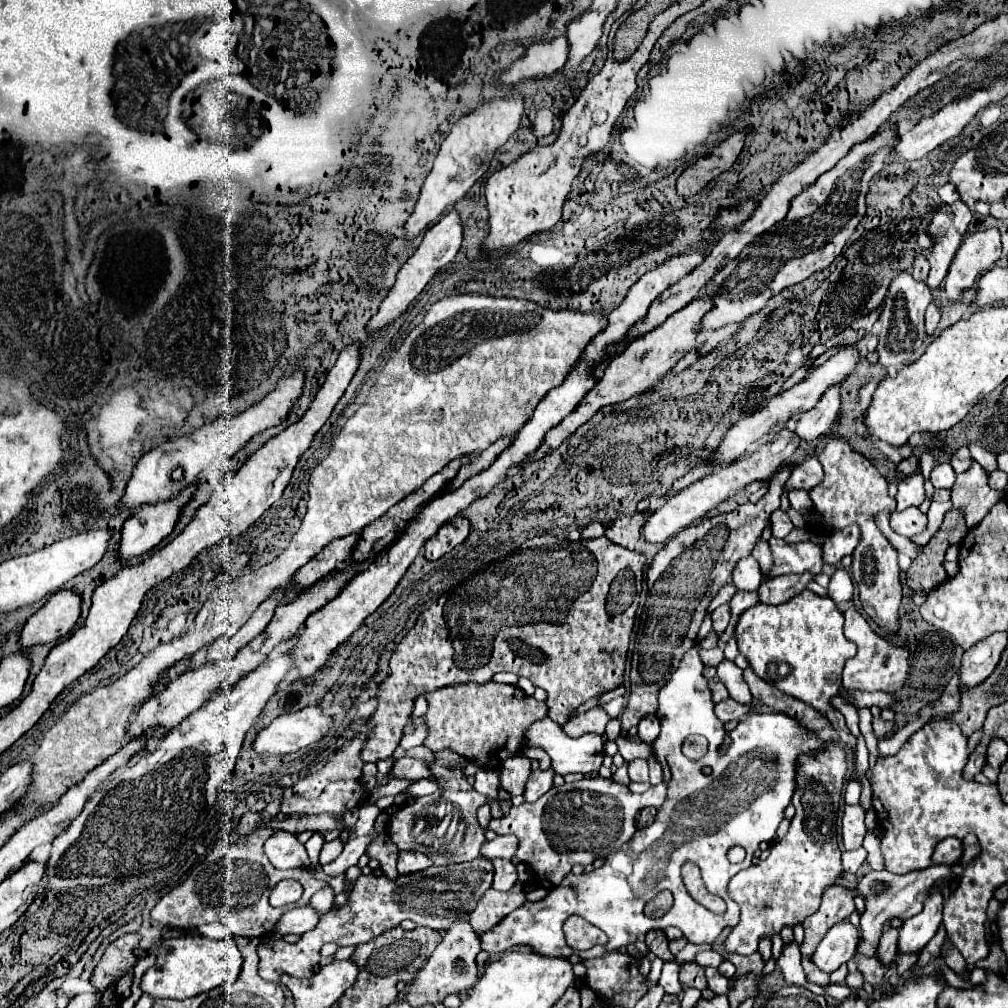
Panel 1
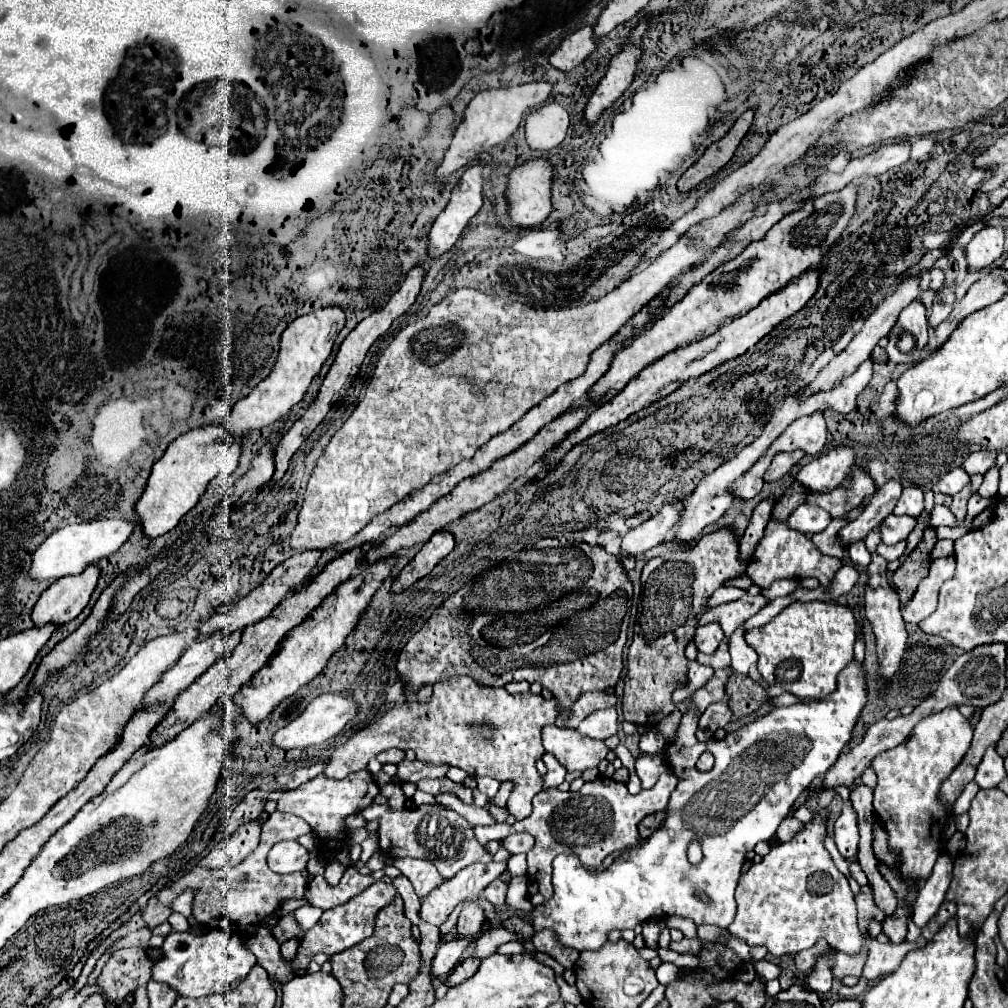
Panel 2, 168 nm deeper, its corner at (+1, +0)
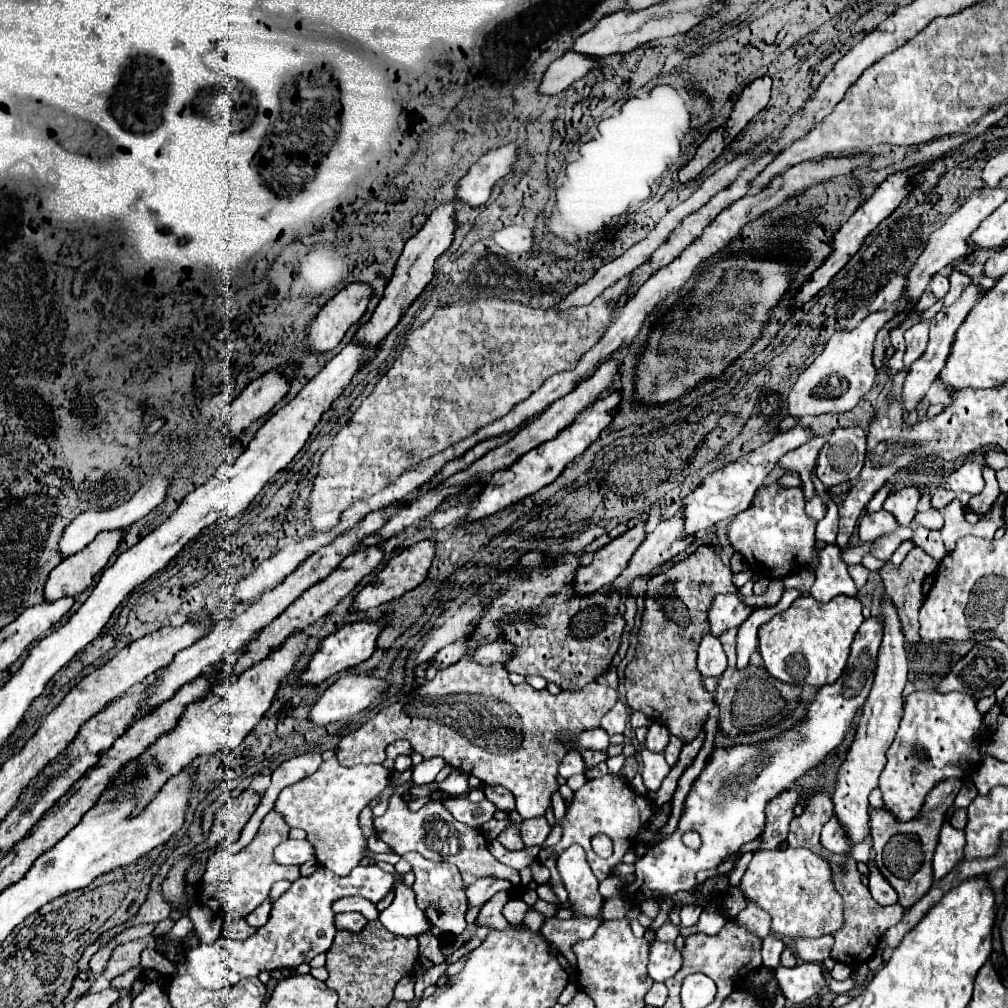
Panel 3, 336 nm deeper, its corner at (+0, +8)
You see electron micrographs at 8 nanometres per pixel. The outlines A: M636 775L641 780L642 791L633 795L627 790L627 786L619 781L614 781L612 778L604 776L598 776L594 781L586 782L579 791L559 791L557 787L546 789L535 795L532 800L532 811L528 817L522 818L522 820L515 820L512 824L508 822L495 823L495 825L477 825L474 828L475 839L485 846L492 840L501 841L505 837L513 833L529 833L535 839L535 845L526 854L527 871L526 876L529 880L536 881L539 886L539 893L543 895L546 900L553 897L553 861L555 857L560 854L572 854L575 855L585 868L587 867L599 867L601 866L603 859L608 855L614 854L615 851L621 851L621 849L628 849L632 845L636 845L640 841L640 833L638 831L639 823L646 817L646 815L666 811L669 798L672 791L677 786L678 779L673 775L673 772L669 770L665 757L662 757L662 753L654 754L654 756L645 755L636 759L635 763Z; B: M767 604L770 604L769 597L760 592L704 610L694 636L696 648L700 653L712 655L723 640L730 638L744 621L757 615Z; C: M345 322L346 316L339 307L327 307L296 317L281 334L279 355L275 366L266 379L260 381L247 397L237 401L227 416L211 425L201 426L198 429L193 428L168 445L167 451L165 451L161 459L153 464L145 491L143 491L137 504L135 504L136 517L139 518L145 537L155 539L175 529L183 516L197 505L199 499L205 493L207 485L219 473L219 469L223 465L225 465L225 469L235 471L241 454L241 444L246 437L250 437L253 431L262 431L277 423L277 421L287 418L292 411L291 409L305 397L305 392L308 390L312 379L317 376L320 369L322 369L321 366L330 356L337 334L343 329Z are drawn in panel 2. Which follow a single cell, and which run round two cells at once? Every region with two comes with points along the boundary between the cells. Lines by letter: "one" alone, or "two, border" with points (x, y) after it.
A: two, border (668, 769), (652, 786), (642, 789)
B: two, border (700, 625), (716, 621), (720, 625), (725, 638)
C: two, border (215, 423), (221, 424), (231, 435), (238, 437), (242, 441)

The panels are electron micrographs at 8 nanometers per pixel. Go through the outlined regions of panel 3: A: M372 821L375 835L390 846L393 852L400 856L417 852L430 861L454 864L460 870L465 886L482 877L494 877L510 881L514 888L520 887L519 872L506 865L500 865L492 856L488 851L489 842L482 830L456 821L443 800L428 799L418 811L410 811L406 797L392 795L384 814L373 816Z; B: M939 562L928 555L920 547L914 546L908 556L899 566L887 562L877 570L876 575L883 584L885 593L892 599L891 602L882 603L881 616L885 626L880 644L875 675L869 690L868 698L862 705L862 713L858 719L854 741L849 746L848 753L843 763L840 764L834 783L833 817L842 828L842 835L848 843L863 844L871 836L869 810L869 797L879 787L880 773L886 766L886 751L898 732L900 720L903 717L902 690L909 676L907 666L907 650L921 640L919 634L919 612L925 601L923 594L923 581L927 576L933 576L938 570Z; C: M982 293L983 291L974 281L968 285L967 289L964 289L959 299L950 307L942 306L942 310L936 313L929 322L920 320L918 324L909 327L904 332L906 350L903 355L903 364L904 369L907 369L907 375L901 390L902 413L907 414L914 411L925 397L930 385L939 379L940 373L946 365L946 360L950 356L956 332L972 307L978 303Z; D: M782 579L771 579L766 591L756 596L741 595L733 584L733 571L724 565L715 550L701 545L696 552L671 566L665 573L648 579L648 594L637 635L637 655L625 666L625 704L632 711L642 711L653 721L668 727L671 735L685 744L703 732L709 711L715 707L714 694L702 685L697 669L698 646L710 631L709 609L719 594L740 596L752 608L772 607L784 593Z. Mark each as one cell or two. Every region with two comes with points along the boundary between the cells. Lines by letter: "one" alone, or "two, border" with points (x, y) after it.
A: one
B: two, border (892, 603), (900, 624), (904, 644), (907, 647)
C: two, border (929, 322), (926, 347), (907, 369)
D: one

